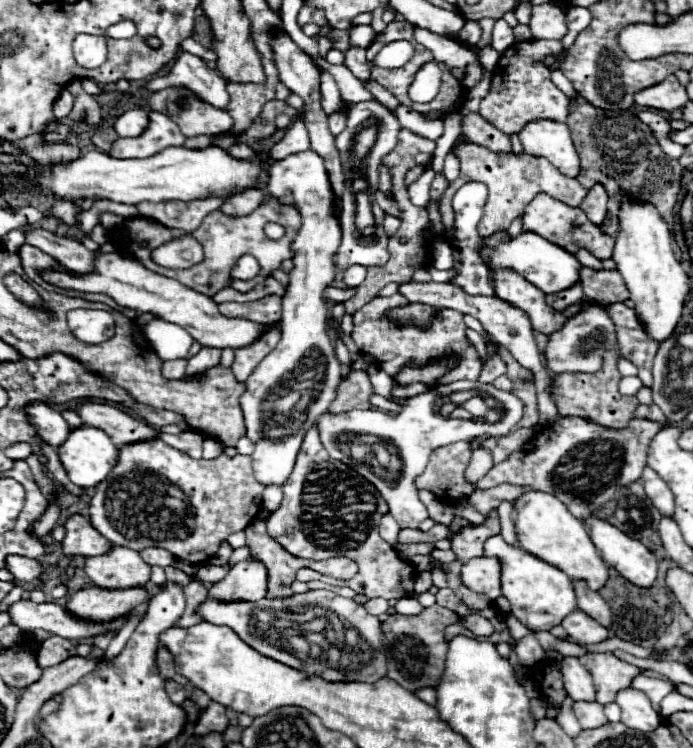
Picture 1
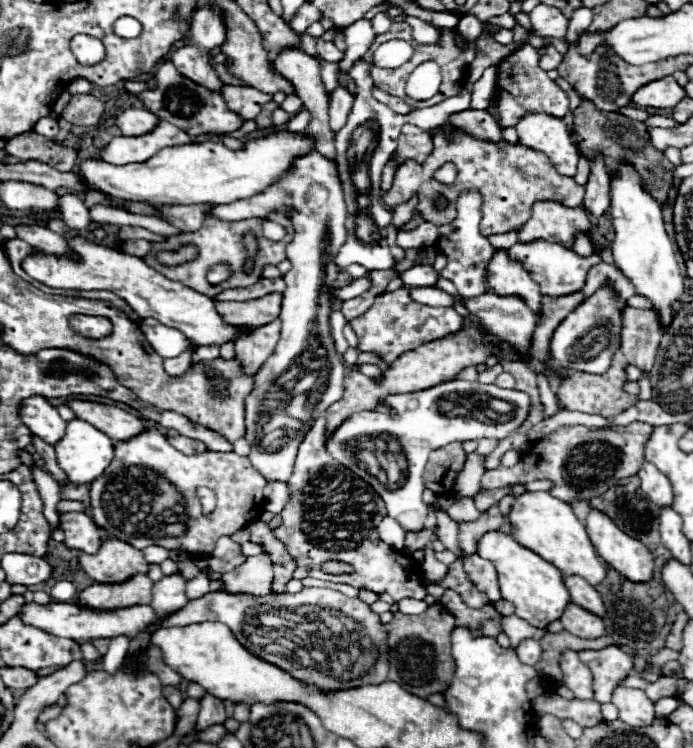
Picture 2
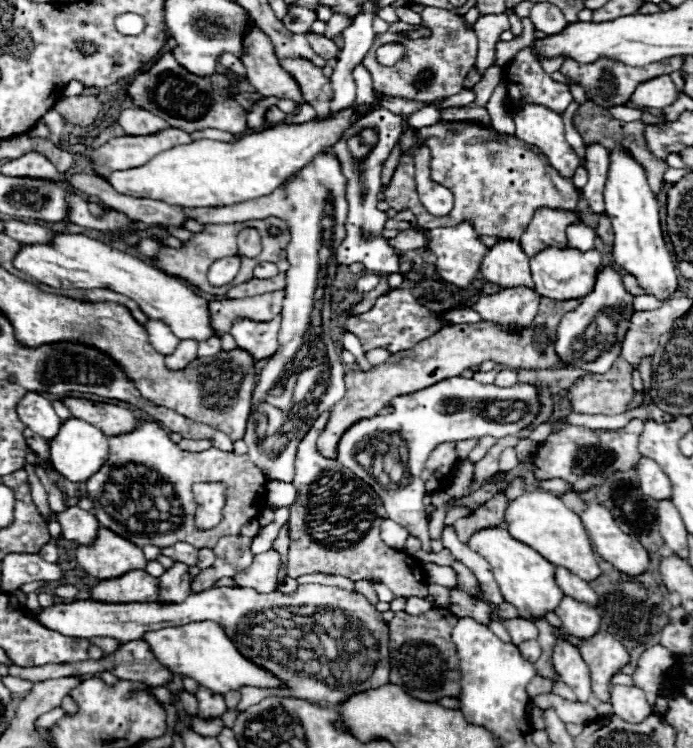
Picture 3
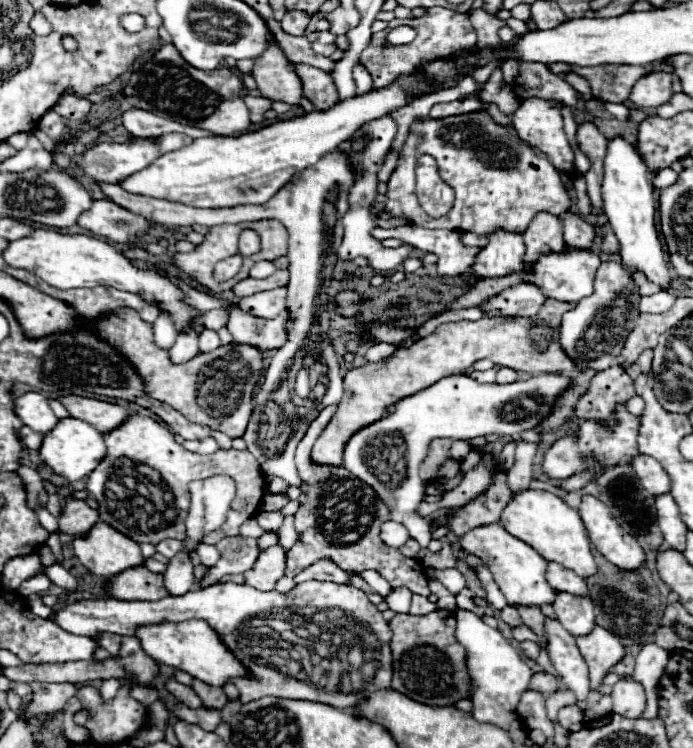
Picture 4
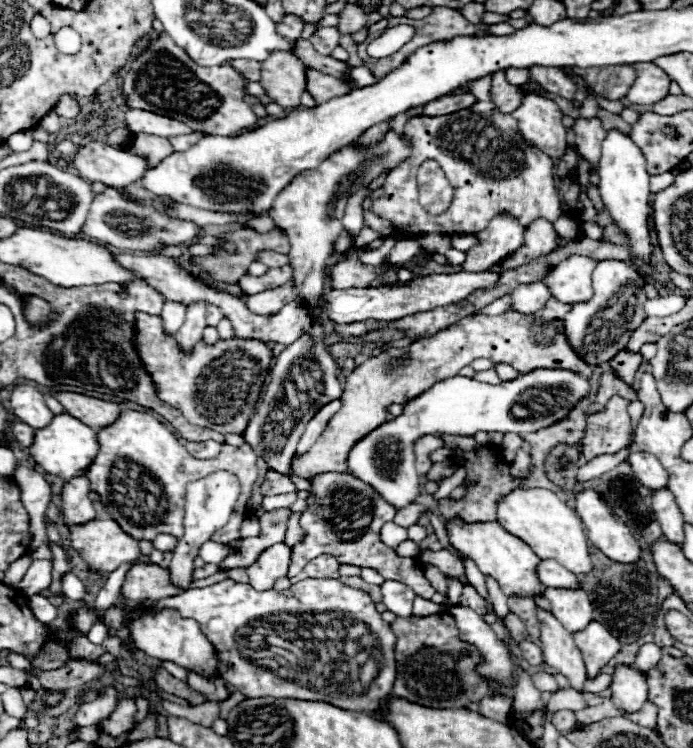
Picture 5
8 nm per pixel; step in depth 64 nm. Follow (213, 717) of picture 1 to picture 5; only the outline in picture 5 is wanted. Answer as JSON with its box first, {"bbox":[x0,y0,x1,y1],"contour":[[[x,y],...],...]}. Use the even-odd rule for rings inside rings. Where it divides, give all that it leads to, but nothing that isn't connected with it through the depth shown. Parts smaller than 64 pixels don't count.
{"bbox":[188,672,228,702],"contour":[[[188,672],[188,684],[194,690],[200,690],[200,694],[204,694],[206,702],[224,702],[228,698],[228,690],[222,680],[206,680],[198,674]]]}

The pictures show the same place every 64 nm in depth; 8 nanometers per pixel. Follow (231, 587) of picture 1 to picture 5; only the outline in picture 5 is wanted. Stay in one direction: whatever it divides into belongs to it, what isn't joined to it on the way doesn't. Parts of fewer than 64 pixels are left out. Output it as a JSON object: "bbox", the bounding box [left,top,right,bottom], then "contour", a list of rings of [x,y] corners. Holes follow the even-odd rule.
{"bbox":[246,542,290,590],"contour":[[[282,542],[276,546],[268,546],[268,550],[264,550],[260,554],[256,564],[252,564],[246,570],[248,578],[250,578],[248,584],[254,586],[256,590],[270,590],[278,578],[286,576],[288,562],[290,562],[288,546],[284,546]]]}

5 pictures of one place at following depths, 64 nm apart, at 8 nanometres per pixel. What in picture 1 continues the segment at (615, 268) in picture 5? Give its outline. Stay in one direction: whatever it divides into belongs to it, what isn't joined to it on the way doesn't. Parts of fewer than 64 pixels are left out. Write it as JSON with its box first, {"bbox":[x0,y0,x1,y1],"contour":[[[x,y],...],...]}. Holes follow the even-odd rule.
{"bbox":[544,304,616,372],"contour":[[[596,304],[582,306],[582,314],[568,318],[564,328],[556,334],[550,334],[544,348],[546,364],[552,372],[596,372],[602,366],[602,354],[616,348],[616,332],[610,316]]]}

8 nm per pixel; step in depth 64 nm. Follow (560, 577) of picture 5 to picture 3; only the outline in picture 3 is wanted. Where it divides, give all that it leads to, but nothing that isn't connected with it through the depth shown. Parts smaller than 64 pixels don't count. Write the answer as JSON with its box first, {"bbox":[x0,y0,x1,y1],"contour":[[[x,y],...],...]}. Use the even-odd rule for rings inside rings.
{"bbox":[556,568,598,606],"contour":[[[556,568],[556,584],[564,590],[566,596],[572,596],[574,600],[590,604],[590,606],[598,606],[598,598],[594,590],[588,586],[588,582],[568,572],[566,568]]]}

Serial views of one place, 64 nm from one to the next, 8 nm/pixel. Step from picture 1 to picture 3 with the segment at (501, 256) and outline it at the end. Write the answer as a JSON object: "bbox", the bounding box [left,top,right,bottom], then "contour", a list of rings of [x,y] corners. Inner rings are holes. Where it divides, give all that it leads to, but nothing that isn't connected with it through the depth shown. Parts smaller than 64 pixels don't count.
{"bbox":[530,246,602,300],"contour":[[[548,246],[540,250],[540,254],[530,258],[530,272],[540,296],[548,296],[552,300],[570,300],[570,298],[582,298],[592,292],[594,272],[600,266],[600,262],[602,258],[596,258],[596,250],[578,252],[570,248]]]}

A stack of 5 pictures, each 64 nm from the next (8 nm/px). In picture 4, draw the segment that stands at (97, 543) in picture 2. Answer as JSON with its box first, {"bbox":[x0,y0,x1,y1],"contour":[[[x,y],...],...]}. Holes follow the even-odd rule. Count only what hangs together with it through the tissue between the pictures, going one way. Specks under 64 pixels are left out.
{"bbox":[58,498,98,536],"contour":[[[68,498],[60,516],[58,516],[58,528],[68,536],[88,536],[92,526],[98,522],[98,512],[86,506],[84,500]]]}

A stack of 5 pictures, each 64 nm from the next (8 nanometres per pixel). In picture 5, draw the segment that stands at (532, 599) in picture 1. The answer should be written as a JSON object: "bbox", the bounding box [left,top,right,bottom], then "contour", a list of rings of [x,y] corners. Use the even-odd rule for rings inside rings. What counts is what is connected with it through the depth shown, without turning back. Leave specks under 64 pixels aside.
{"bbox":[448,522,546,598],"contour":[[[450,522],[448,530],[450,530],[452,546],[464,552],[464,556],[468,556],[470,560],[474,560],[482,574],[492,576],[500,584],[506,596],[516,594],[516,596],[534,598],[536,594],[532,594],[532,590],[540,590],[540,594],[544,594],[546,586],[538,580],[538,572],[536,572],[540,558],[532,552],[532,548],[526,542],[508,534],[498,522],[476,522],[466,526],[460,522]]]}

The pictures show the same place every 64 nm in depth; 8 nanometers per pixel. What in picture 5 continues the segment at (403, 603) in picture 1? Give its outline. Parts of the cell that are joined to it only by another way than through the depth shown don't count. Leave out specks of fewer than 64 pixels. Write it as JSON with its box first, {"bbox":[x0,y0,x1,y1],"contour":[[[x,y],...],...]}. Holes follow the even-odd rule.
{"bbox":[412,596,440,616],"contour":[[[422,596],[416,598],[412,614],[416,614],[416,616],[426,616],[426,614],[436,614],[436,612],[440,612],[440,606],[438,606],[436,602],[426,600],[426,598],[422,598]]]}

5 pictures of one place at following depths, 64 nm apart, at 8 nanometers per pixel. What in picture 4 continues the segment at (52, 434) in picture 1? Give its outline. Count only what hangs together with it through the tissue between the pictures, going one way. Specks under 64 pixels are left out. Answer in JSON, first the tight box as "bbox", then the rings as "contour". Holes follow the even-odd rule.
{"bbox":[14,392,58,436],"contour":[[[26,392],[18,396],[14,400],[14,412],[24,426],[30,426],[34,432],[42,436],[48,434],[58,422],[52,408],[48,406],[48,400],[38,392]]]}

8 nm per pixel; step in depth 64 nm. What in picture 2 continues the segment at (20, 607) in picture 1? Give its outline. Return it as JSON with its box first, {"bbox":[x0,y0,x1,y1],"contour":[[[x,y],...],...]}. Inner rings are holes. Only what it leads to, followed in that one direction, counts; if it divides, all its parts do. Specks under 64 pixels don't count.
{"bbox":[18,602,154,640],"contour":[[[26,602],[20,610],[18,610],[18,618],[24,624],[36,626],[44,632],[52,632],[56,636],[62,638],[70,638],[70,640],[94,640],[94,638],[116,638],[120,634],[126,634],[130,638],[134,638],[142,628],[146,628],[154,618],[154,610],[150,606],[130,606],[124,610],[112,610],[112,612],[92,612],[92,610],[82,610],[76,604],[60,604],[60,602],[50,602],[50,604],[34,604],[34,602]]]}

